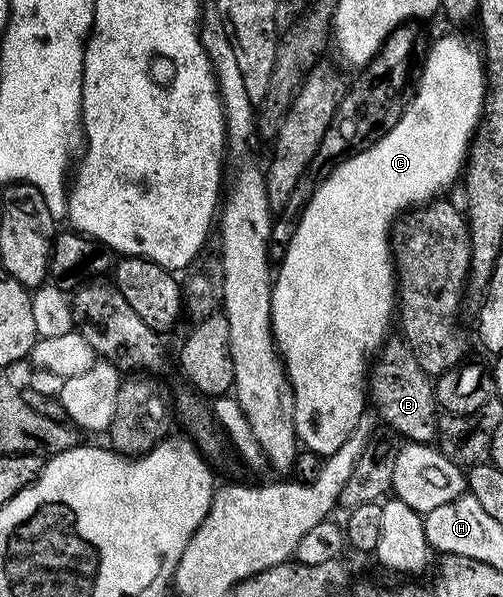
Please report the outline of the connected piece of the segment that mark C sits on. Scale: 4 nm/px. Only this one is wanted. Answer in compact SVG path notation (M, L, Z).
M447 34L444 38L439 38L435 43L431 46L431 51L427 54L427 59L423 62L423 75L420 78L417 78L417 85L414 87L413 93L410 95L407 106L403 110L403 115L401 116L401 120L397 120L397 124L393 124L393 128L391 130L386 130L383 134L380 134L378 138L375 139L375 143L371 146L368 146L367 149L363 150L360 154L354 154L352 158L346 158L344 162L340 162L338 166L335 167L334 170L331 171L331 174L328 176L326 180L322 182L320 186L315 189L314 196L309 200L309 204L306 208L303 209L303 215L299 217L299 223L297 224L297 232L293 236L293 240L291 242L286 243L285 249L287 250L283 254L283 263L280 266L277 266L277 273L273 278L273 285L271 287L271 331L273 332L273 336L275 337L275 348L279 352L280 358L283 360L283 369L286 373L288 382L291 383L291 390L295 393L295 437L299 439L300 443L306 449L311 450L313 453L318 454L320 456L326 456L328 454L332 454L333 452L337 452L337 448L341 448L341 444L345 444L345 440L348 436L353 432L353 428L357 424L357 420L361 417L362 414L365 413L365 406L363 406L363 398L365 402L365 383L369 378L369 363L372 361L373 355L382 347L383 343L387 341L389 335L392 333L391 330L391 322L393 326L393 319L397 314L397 267L393 261L393 251L391 248L391 231L400 217L401 212L410 211L412 208L418 208L432 200L438 199L440 197L439 194L442 190L447 190L451 185L454 184L455 181L460 181L461 175L465 170L465 163L467 160L467 151L470 150L472 141L475 137L475 130L479 127L480 121L483 116L483 99L487 95L487 76L485 73L485 58L481 53L480 47L478 45L475 46L470 42L467 38L462 38L459 34Z

